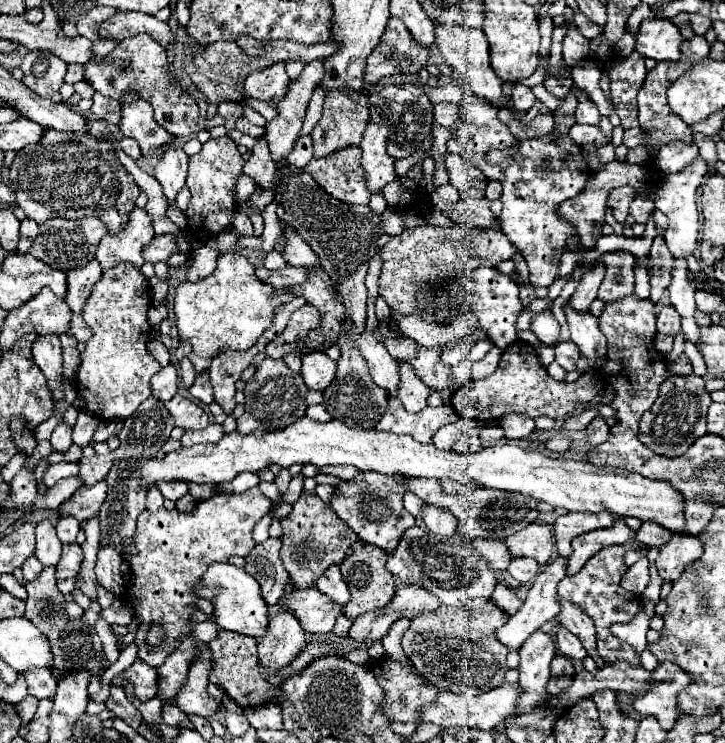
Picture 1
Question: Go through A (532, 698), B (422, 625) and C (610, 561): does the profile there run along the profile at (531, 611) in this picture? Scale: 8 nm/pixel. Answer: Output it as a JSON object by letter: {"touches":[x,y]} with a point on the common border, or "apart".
{"A":{"touches":[528,637]},"B":{"touches":[497,637]},"C":{"touches":[557,585]}}

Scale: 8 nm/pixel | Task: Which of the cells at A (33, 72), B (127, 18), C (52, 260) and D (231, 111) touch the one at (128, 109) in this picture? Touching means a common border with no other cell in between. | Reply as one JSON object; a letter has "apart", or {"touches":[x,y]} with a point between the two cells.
{"A":"apart","B":"apart","C":"apart","D":"apart"}

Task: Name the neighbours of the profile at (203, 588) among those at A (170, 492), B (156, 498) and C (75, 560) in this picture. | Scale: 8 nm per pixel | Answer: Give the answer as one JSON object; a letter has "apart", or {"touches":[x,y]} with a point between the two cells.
{"A":"apart","B":"apart","C":"apart"}

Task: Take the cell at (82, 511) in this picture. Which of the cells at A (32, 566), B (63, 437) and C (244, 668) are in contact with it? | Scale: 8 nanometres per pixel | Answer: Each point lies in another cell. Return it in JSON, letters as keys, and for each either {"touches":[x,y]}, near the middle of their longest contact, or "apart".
{"A":"apart","B":"apart","C":"apart"}

